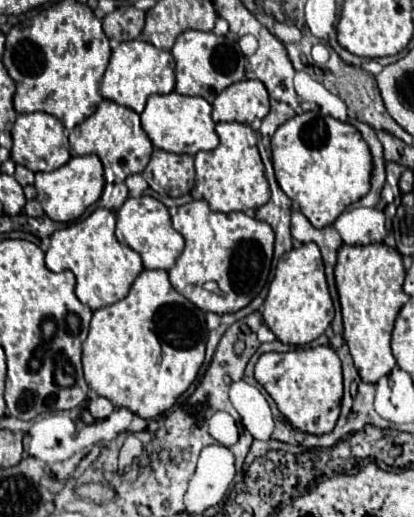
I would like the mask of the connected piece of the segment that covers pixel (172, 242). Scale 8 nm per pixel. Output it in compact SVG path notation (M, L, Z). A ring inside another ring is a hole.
M151 196L125 200L121 210L117 212L117 240L139 252L143 258L143 266L149 270L151 268L169 270L179 258L179 254L183 252L183 236L173 230L171 216L165 204Z

